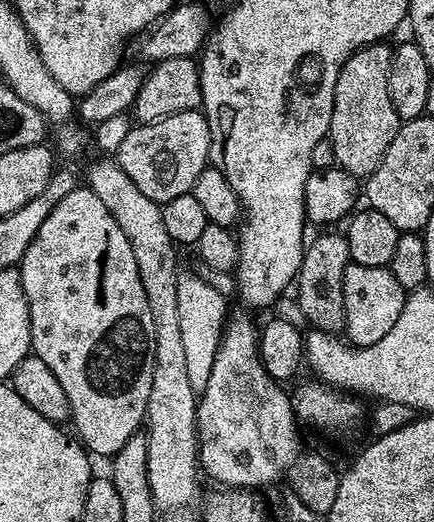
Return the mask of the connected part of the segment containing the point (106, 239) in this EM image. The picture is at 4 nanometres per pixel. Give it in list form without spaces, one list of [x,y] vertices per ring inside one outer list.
[[[76,187],[73,191],[69,191],[69,195],[65,195],[65,199],[61,199],[61,203],[57,203],[57,207],[53,207],[53,211],[49,211],[49,219],[45,219],[45,223],[41,223],[41,231],[37,231],[33,243],[29,243],[29,251],[25,251],[18,271],[21,275],[25,299],[29,303],[31,347],[34,356],[39,357],[41,363],[49,366],[49,371],[53,371],[53,375],[57,375],[57,383],[61,383],[61,388],[65,390],[65,396],[69,398],[71,408],[70,420],[75,421],[76,430],[74,429],[74,432],[77,434],[78,440],[96,458],[98,458],[97,456],[107,457],[106,459],[114,458],[115,453],[121,451],[121,447],[125,447],[125,443],[129,443],[129,439],[135,433],[140,432],[141,426],[144,424],[150,387],[153,384],[155,359],[152,312],[149,311],[145,289],[141,285],[141,276],[138,275],[137,259],[133,257],[133,248],[130,246],[129,239],[125,237],[121,227],[114,221],[113,215],[91,189]]]

